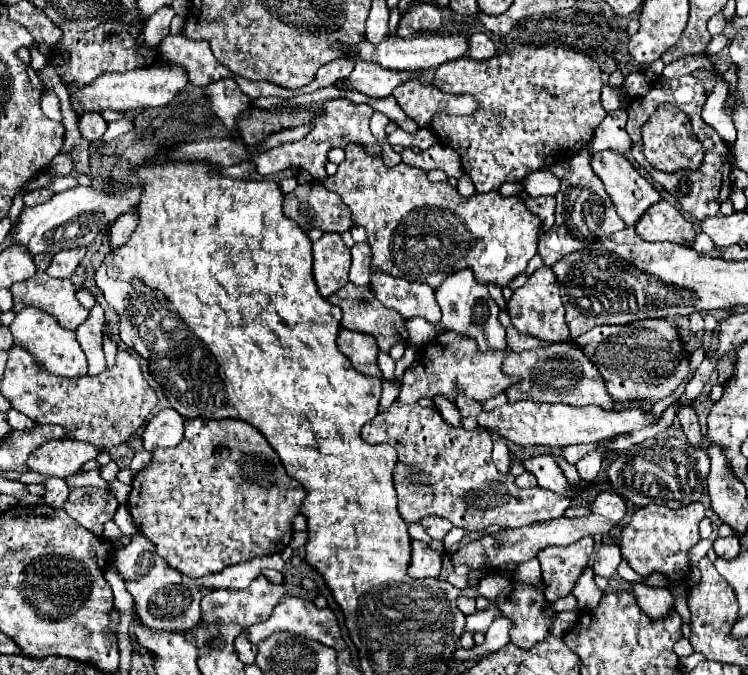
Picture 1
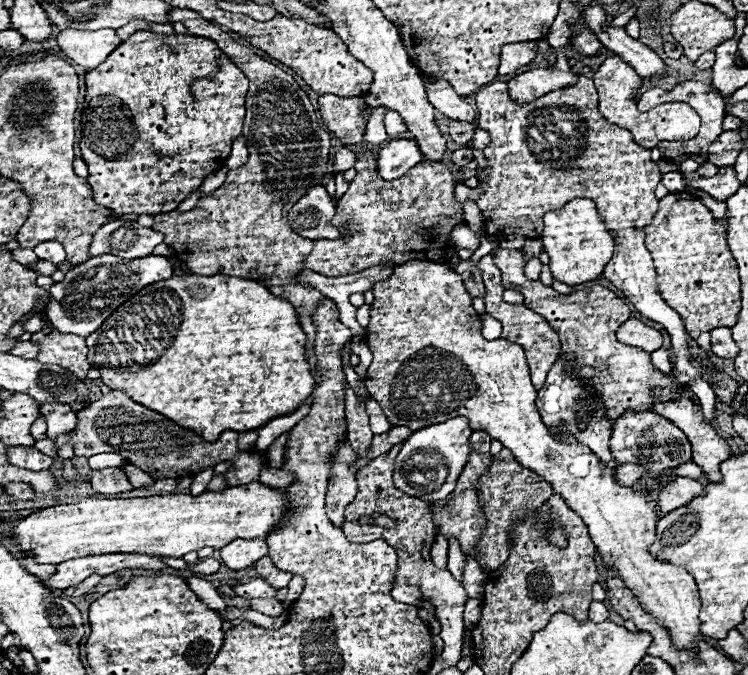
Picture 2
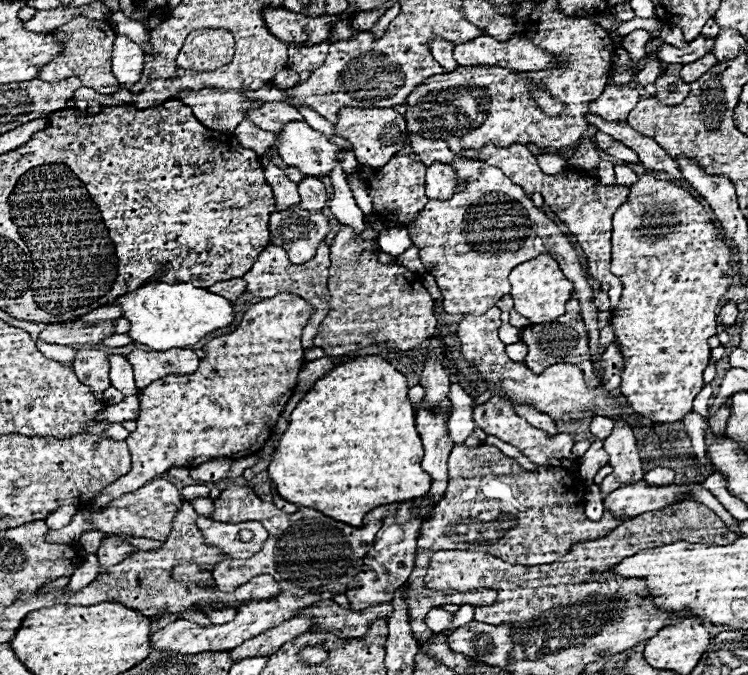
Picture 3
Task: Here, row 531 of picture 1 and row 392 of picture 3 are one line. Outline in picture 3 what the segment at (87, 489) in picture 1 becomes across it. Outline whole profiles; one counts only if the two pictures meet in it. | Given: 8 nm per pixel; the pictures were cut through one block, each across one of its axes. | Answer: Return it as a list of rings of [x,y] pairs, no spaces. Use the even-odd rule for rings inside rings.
[[[78,350],[74,360],[74,372],[82,384],[86,384],[96,400],[102,400],[102,392],[110,386],[108,378],[108,354],[100,350]]]

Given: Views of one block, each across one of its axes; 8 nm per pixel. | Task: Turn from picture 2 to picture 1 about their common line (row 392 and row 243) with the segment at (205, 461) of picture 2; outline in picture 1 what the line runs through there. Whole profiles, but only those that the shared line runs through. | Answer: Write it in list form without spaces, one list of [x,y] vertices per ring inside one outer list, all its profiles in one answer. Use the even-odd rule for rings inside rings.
[[[130,212],[120,216],[110,228],[108,228],[108,244],[110,244],[110,252],[124,246],[128,242],[128,238],[132,236],[132,232],[136,230],[138,224],[138,214]]]

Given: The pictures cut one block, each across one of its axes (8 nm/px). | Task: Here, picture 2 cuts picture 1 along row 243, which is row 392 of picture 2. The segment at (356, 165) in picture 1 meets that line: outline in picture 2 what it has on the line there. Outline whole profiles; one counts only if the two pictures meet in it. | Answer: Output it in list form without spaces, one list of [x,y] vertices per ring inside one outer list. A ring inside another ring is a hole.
[[[412,260],[412,262],[406,262],[406,264],[396,266],[394,272],[392,272],[392,276],[390,276],[386,282],[374,284],[372,292],[374,292],[374,302],[372,302],[372,310],[370,310],[370,324],[368,324],[368,328],[366,328],[366,344],[368,344],[368,348],[370,348],[370,352],[372,352],[374,358],[372,358],[372,364],[370,364],[370,368],[368,368],[368,376],[366,376],[366,380],[364,380],[364,386],[366,386],[368,394],[370,394],[370,398],[376,400],[376,402],[382,406],[382,410],[384,410],[384,414],[388,416],[390,424],[392,424],[392,426],[408,426],[410,430],[416,432],[416,430],[420,430],[420,428],[426,428],[426,426],[432,426],[432,424],[440,424],[440,422],[450,420],[450,418],[456,418],[456,416],[466,416],[472,430],[486,430],[494,440],[500,440],[500,442],[504,444],[504,448],[508,448],[508,450],[514,454],[514,458],[516,458],[516,462],[518,462],[520,466],[524,466],[524,468],[536,472],[542,480],[546,480],[546,482],[552,486],[552,490],[554,490],[556,494],[560,494],[560,498],[568,504],[568,508],[574,510],[574,512],[584,520],[584,524],[590,528],[590,536],[592,536],[592,540],[594,540],[594,544],[596,544],[596,548],[598,548],[598,554],[602,556],[602,564],[604,564],[608,570],[612,570],[612,572],[636,594],[640,606],[642,606],[650,616],[654,616],[658,622],[662,622],[662,624],[668,628],[668,632],[670,632],[670,636],[672,636],[674,648],[678,648],[678,650],[694,650],[694,652],[696,652],[696,646],[698,646],[700,642],[704,642],[704,636],[700,634],[700,620],[698,620],[698,614],[700,614],[698,586],[696,586],[696,580],[686,572],[686,568],[674,566],[674,564],[666,564],[664,560],[656,560],[656,556],[650,554],[648,548],[656,542],[656,522],[658,522],[658,512],[656,512],[656,508],[652,506],[650,494],[648,494],[646,490],[624,488],[624,486],[620,486],[620,484],[614,480],[614,468],[616,468],[614,460],[606,464],[606,462],[602,462],[590,448],[586,448],[584,444],[580,444],[574,436],[562,436],[562,438],[558,438],[556,434],[552,434],[552,430],[542,422],[542,418],[540,418],[540,414],[538,414],[538,408],[536,408],[536,404],[534,404],[538,392],[536,392],[536,388],[534,388],[532,382],[530,382],[530,370],[528,370],[528,364],[526,364],[526,358],[524,358],[524,348],[522,348],[520,344],[512,344],[512,342],[508,342],[508,340],[486,340],[486,338],[482,338],[482,334],[480,334],[480,330],[482,330],[482,320],[480,320],[480,316],[476,314],[476,310],[472,308],[470,294],[466,292],[464,284],[462,284],[462,278],[460,278],[452,268],[448,268],[446,264]]]

